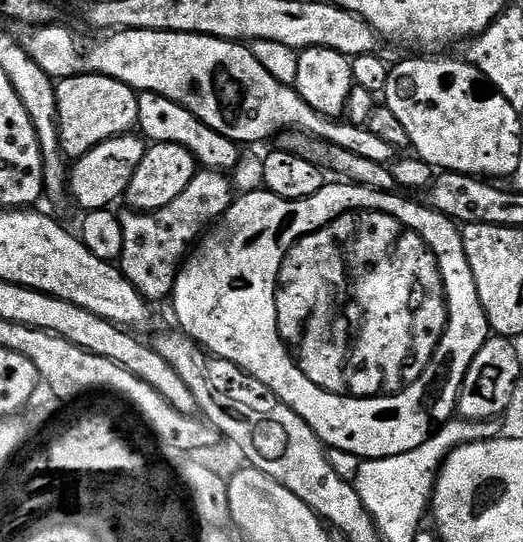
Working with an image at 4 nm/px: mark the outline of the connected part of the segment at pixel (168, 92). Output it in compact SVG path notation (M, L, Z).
M63 23L39 25L25 30L20 40L24 51L51 79L78 77L81 73L99 73L105 77L124 83L129 89L144 93L164 95L180 107L192 111L196 119L208 123L212 131L220 131L228 139L237 141L239 146L254 145L257 141L277 138L287 131L307 134L329 145L344 147L352 155L372 159L372 163L386 165L395 160L396 150L384 139L372 135L365 125L353 125L346 119L335 119L320 115L298 94L293 85L285 85L264 69L250 47L237 41L223 41L220 37L207 39L202 33L165 33L164 31L144 31L143 29L120 29L111 32L103 41L89 41L78 33L73 33Z

